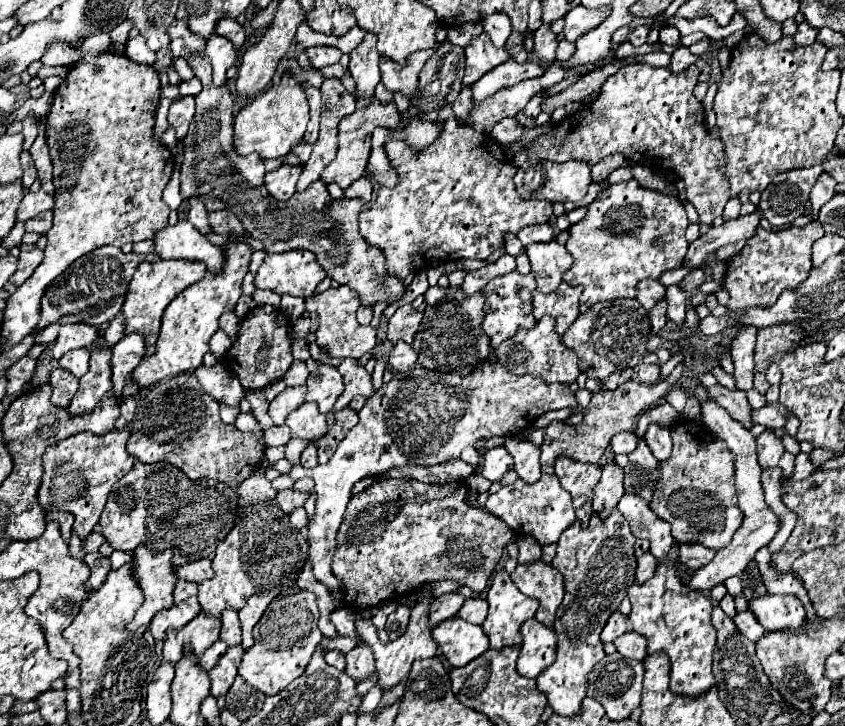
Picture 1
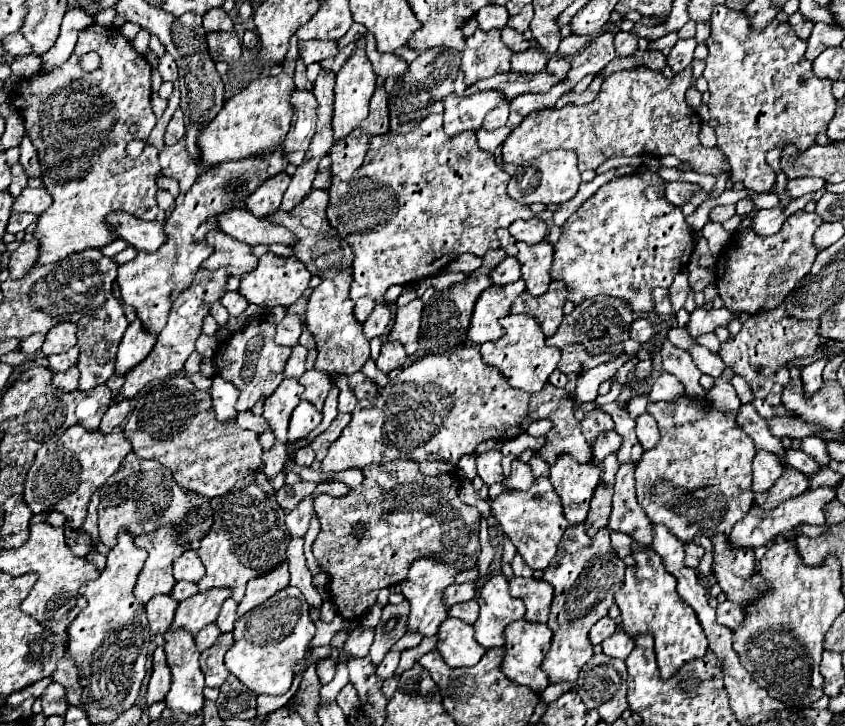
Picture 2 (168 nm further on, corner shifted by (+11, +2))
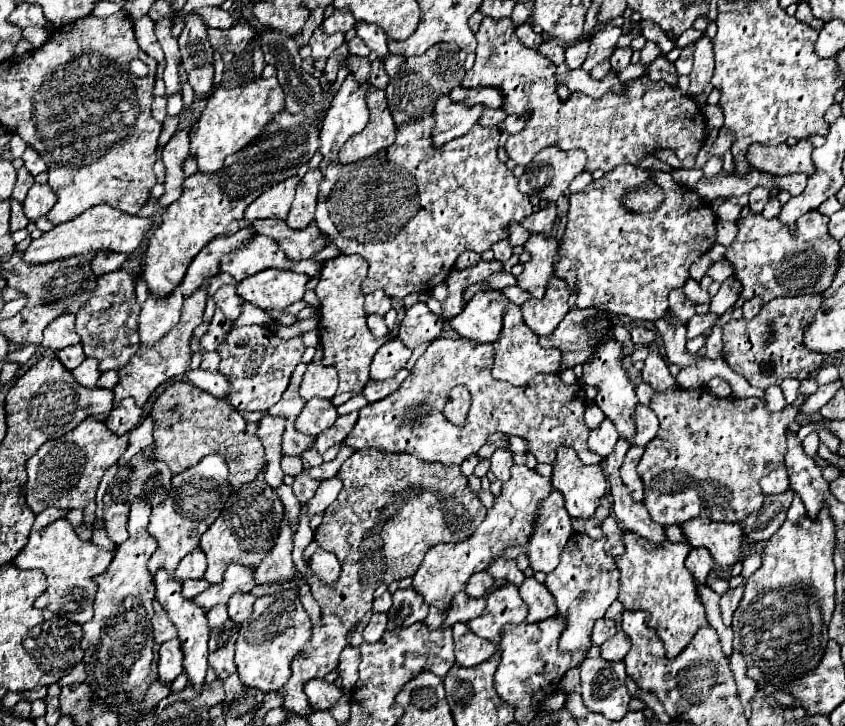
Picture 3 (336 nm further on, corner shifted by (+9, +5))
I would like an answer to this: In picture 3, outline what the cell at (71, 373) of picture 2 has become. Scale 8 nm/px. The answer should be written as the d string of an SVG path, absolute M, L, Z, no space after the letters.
M85 358L85 362L81 362L79 368L73 370L73 376L77 382L81 382L81 386L97 386L97 380L101 376L99 364L95 358Z

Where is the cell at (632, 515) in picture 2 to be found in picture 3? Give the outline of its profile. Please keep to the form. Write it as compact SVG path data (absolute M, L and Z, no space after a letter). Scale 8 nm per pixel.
M631 446L625 456L625 462L621 466L621 478L623 478L625 486L629 488L635 502L643 500L643 482L641 482L641 476L637 474L637 464L639 464L641 456L643 456L643 448Z

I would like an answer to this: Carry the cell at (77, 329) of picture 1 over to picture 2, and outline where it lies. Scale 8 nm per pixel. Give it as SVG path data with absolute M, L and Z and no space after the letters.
M59 323L47 333L41 351L45 357L49 357L53 353L67 351L73 345L77 345L77 325L75 323Z

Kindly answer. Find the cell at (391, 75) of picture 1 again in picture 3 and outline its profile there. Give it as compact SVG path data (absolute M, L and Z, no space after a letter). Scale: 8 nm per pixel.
M357 22L355 30L357 30L357 36L369 46L369 50L377 52L379 58L385 58L385 54L389 52L387 50L387 36L383 34L383 30L379 26L367 24L367 22Z

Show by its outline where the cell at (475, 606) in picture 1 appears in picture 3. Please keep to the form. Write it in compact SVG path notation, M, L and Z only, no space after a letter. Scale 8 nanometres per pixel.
M465 592L455 594L453 602L451 602L451 610L449 610L447 620L445 620L445 626L453 626L457 622L467 624L473 618L481 616L483 610L485 610L485 600L483 598L471 598Z

